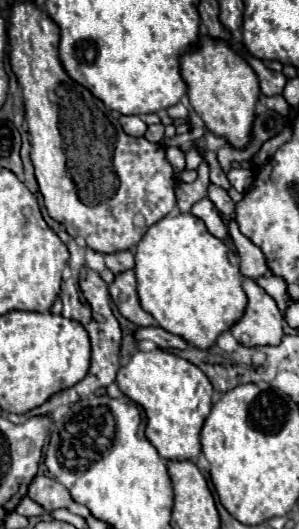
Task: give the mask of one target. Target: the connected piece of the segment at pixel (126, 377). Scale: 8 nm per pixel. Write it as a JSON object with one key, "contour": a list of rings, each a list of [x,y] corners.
{"contour":[[[162,349],[136,351],[128,365],[118,371],[116,383],[122,393],[142,405],[148,417],[146,437],[166,461],[192,461],[202,453],[200,429],[212,409],[214,387],[190,361]]]}

